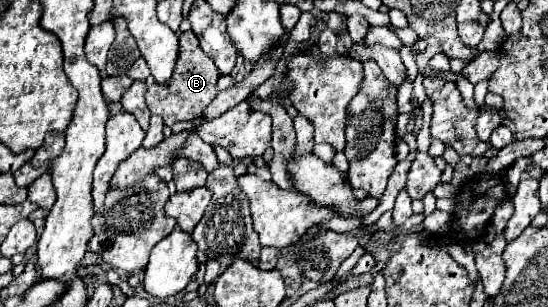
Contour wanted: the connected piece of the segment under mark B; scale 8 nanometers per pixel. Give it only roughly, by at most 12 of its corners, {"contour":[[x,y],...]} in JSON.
{"contour":[[191,31],[179,37],[169,87],[145,93],[169,127],[197,119],[217,95],[219,71]]}

